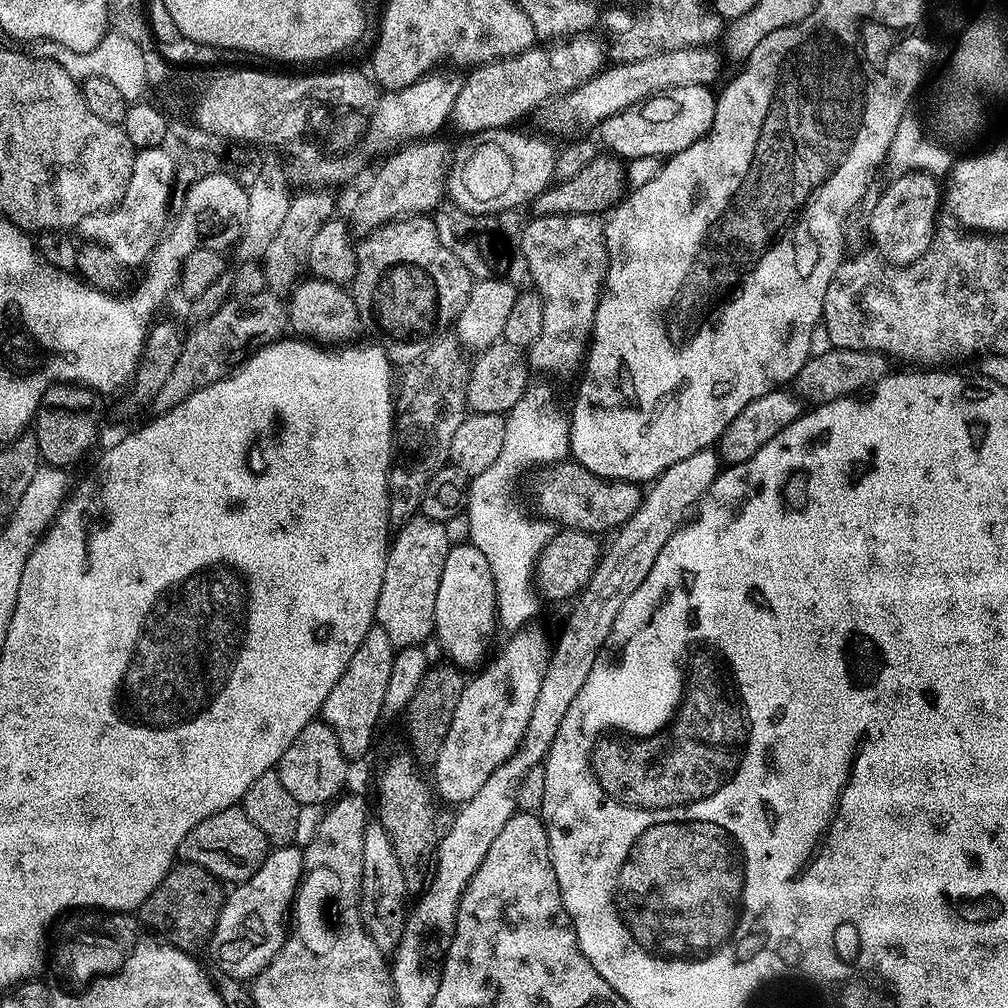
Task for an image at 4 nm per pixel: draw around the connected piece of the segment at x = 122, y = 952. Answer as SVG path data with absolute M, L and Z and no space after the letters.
M72 910L61 915L50 932L52 984L50 980L47 985L48 999L81 1000L92 992L92 988L124 976L128 960L136 956L140 946L150 946L152 942L149 933L132 918L122 912L107 910Z

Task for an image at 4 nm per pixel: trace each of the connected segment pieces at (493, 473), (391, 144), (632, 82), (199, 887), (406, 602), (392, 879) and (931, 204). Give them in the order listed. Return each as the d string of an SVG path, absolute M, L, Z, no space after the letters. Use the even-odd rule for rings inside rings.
M533 383L506 414L501 454L486 470L471 477L467 485L469 541L482 550L486 562L490 562L490 574L494 574L496 591L496 614L501 629L519 630L535 614L538 601L537 593L533 590L536 558L553 534L553 529L543 519L532 521L522 516L512 497L512 483L534 464L552 466L563 461L570 452L569 427L565 413L563 416L552 401L551 390L544 384Z
M429 74L423 80L415 80L401 92L388 92L379 97L377 113L366 124L366 145L370 151L388 154L397 146L427 141L437 135L435 132L443 124L449 123L454 96L451 91L448 93L444 89L443 78L436 75L440 74Z
M709 46L707 48L687 48L686 50L657 52L631 60L634 61L630 64L616 64L613 68L611 66L605 67L594 79L586 81L581 88L575 88L573 92L567 92L565 96L551 101L550 107L547 109L547 112L549 111L548 117L544 120L545 130L553 132L556 136L568 136L564 138L572 138L577 134L588 134L591 133L588 132L591 128L592 131L599 129L600 124L606 118L610 118L630 106L640 104L644 100L649 100L651 96L669 92L671 88L698 86L699 84L705 86L715 85L714 82L720 74L720 60L722 61L722 56L715 47Z
M187 862L177 863L166 874L166 878L158 882L154 894L150 894L150 898L146 898L146 902L140 905L139 919L145 929L165 936L168 939L165 941L173 948L196 950L192 948L200 948L203 944L205 947L211 941L224 905L226 892L220 888L223 888L221 881L202 866Z
M417 515L399 525L400 532L391 537L386 562L386 578L376 603L375 623L390 638L393 648L415 648L436 631L434 602L438 602L438 582L442 582L442 566L446 566L449 542L443 524Z
M368 822L364 826L364 845L362 846L362 886L360 887L360 917L365 930L374 938L374 946L385 954L395 953L402 942L406 904L406 889L402 878L402 866L394 855L394 846L379 822Z
M914 170L898 178L883 185L868 223L868 235L875 251L893 266L912 264L926 254L938 231L936 207L939 209L942 204L942 184L933 173Z

